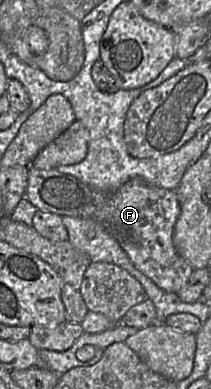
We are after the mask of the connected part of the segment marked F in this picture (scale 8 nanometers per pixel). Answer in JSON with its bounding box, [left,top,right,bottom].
[25,167,194,294]

